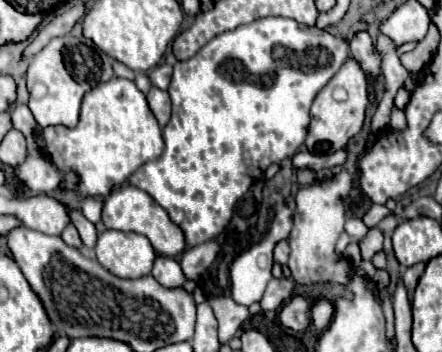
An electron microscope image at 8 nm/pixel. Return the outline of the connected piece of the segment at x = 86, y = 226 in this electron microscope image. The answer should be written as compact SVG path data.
M72 209L72 225L78 229L82 245L86 249L92 249L96 245L96 229L94 229L94 225L88 219L84 219L84 215L78 209L76 211Z

